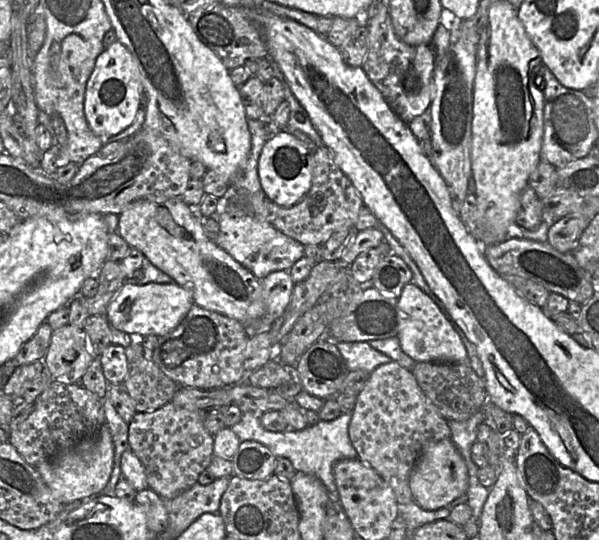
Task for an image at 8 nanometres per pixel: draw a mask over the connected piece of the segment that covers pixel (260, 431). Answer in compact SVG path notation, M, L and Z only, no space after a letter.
M252 411L244 412L240 421L230 428L241 442L257 441L269 448L276 457L288 458L297 472L315 476L323 483L330 497L334 501L340 502L333 475L333 464L344 458L358 459L358 453L353 447L348 433L352 413L341 414L331 421L320 420L317 424L308 425L303 430L286 430L284 432L266 430L261 424L260 415Z

